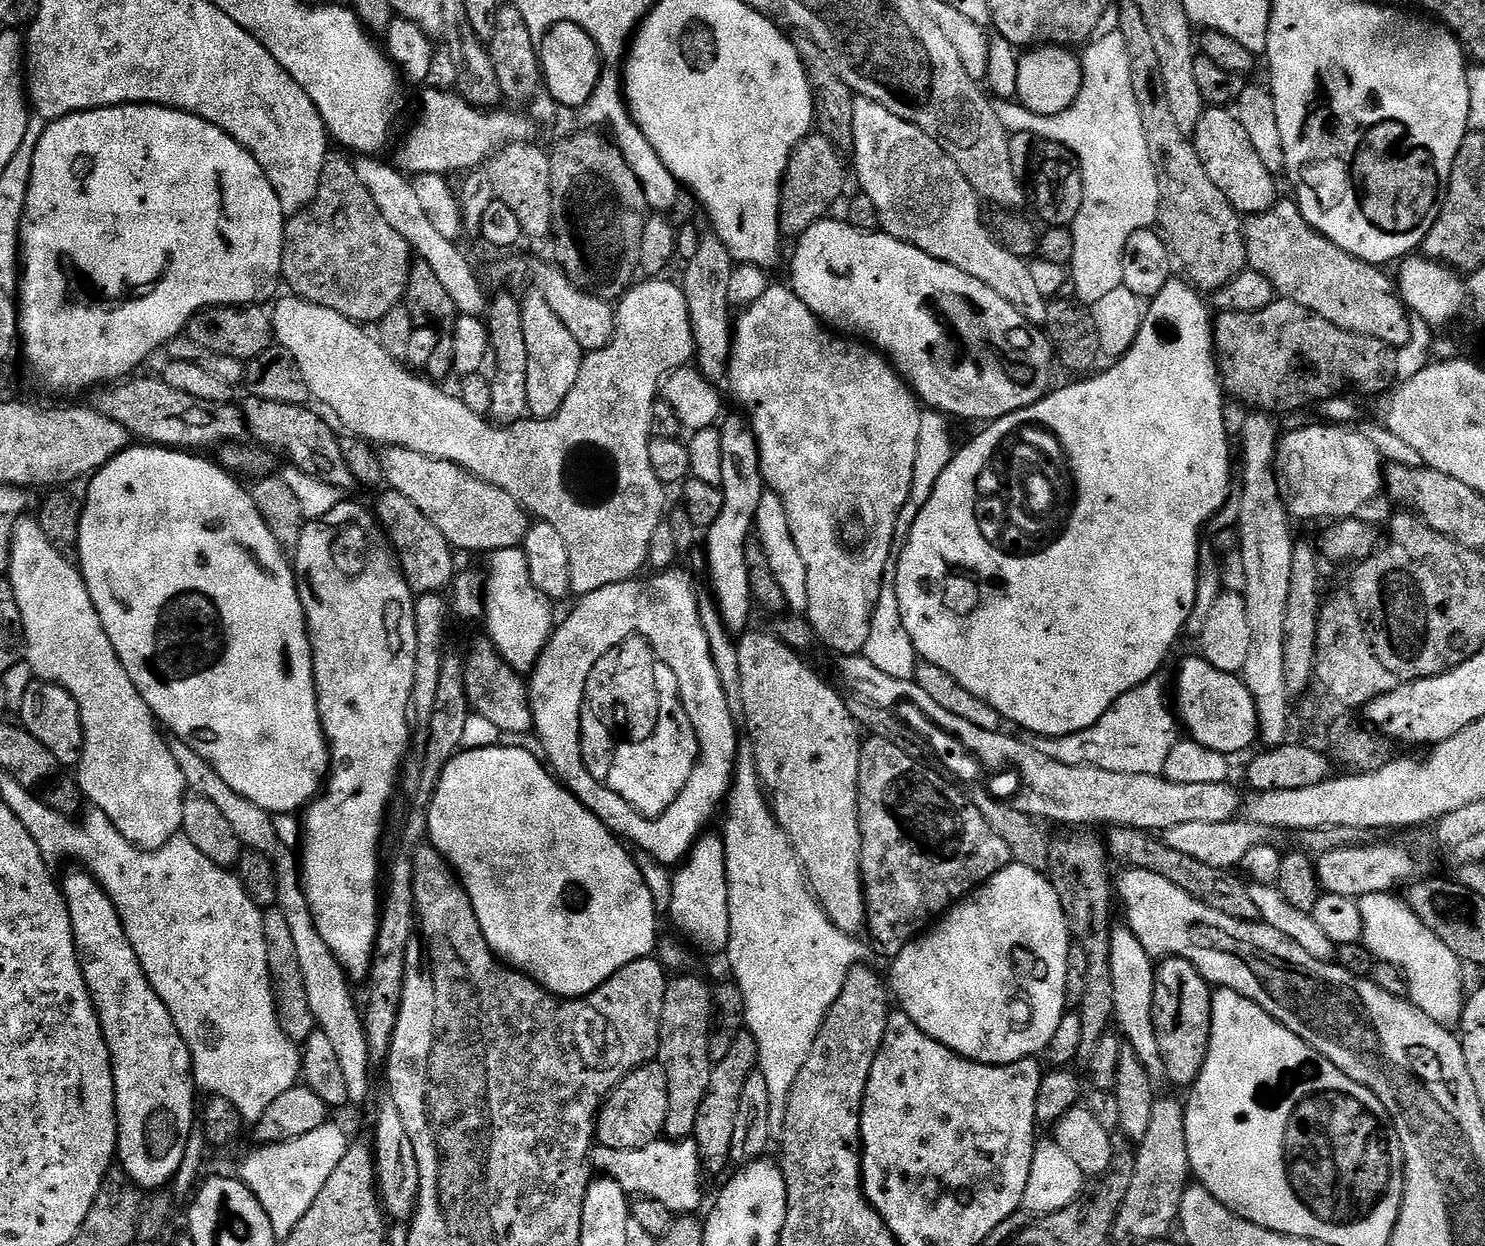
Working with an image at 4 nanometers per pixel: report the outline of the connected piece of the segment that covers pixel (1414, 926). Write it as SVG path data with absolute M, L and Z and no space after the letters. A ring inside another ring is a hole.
M1375 892L1359 897L1358 903L1364 927L1362 943L1379 963L1393 964L1403 970L1408 979L1407 999L1418 1010L1434 1018L1434 1022L1445 1026L1459 1025L1466 1003L1466 992L1463 992L1465 969L1454 950L1420 921L1407 899L1400 897L1399 900L1392 892Z

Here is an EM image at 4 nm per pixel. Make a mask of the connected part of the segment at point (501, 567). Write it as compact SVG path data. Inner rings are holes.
M520 548L498 550L487 557L488 568L484 577L484 619L488 624L487 639L492 641L497 654L514 671L531 673L536 666L536 657L543 652L554 631L552 620L553 601L534 586L530 568Z

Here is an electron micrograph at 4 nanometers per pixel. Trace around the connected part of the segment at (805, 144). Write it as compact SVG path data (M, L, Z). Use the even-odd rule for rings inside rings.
M819 130L804 136L802 142L798 142L798 146L790 154L790 162L784 171L784 185L780 187L780 230L785 237L800 237L807 228L825 219L831 213L834 202L838 202L845 195L844 160L840 156L843 156L841 149Z

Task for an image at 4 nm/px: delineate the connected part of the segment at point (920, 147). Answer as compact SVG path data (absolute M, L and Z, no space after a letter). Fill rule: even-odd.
M856 98L854 99L854 126L852 127L852 146L850 149L851 155L856 155L856 176L858 179L860 179L860 188L859 191L863 193L863 195L866 195L870 198L870 202L874 202L874 210L878 210L878 218L880 219L880 228L883 229L883 231L887 232L888 235L893 236L894 238L898 238L899 240L905 240L908 244L912 244L917 248L918 250L922 250L926 254L930 254L934 258L938 258L942 262L946 262L950 266L954 266L958 270L962 270L962 274L970 274L970 278L978 278L978 282L983 282L984 285L990 286L990 290L994 290L994 294L1000 295L1001 298L1006 298L1006 302L1010 302L1010 306L1014 306L1014 310L1018 310L1018 314L1022 314L1022 318L1026 318L1030 321L1031 324L1037 325L1037 326L1044 326L1047 325L1048 322L1048 305L1049 301L1046 299L1046 297L1037 289L1037 284L1035 284L1033 275L1031 273L1031 270L1029 268L1029 261L1025 259L1023 256L1015 256L1014 254L1010 254L1010 250L1006 250L1003 248L1002 245L999 244L994 237L992 237L991 232L988 230L988 225L985 223L985 221L982 219L982 212L980 216L980 207L982 207L982 201L979 196L977 196L976 192L972 189L970 186L970 182L966 182L966 178L962 174L962 170L958 170L958 166L954 162L954 158L950 158L946 154L946 150L942 150L942 146L938 146L938 142L935 140L933 136L930 134L926 134L922 130L918 130L918 126L914 126L910 122L906 122L902 118L898 118L894 114L890 114L890 110L886 110L886 106L878 106L878 102L870 102L869 100L863 99L863 98Z

